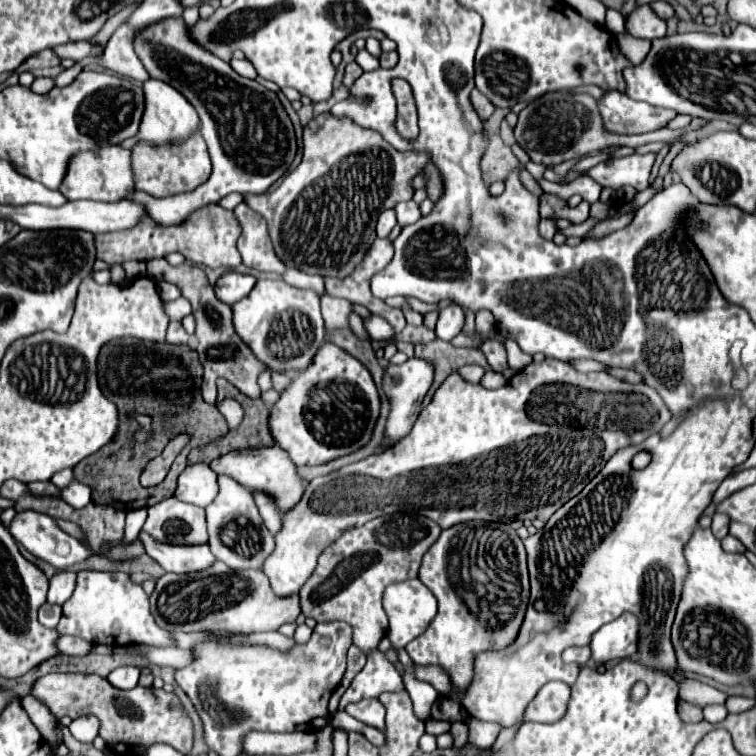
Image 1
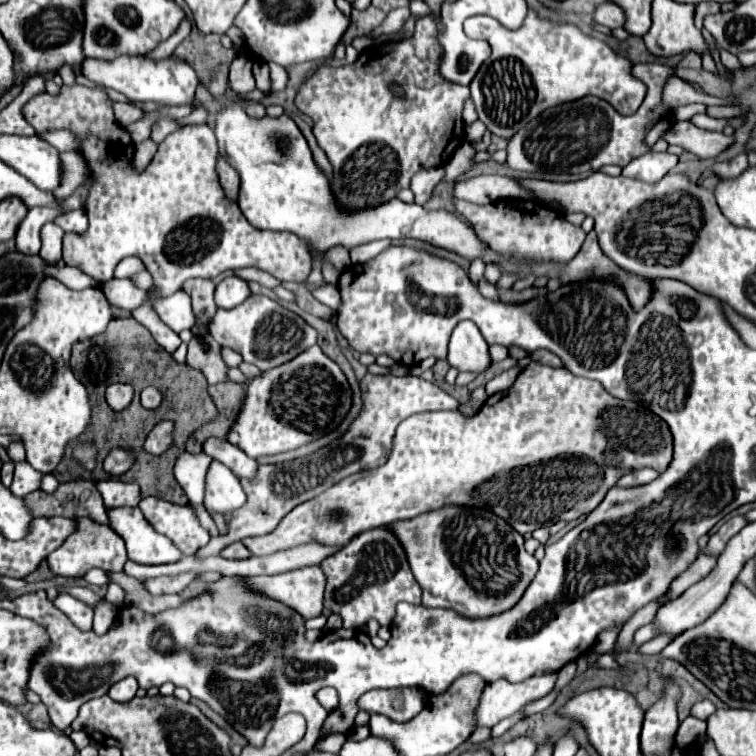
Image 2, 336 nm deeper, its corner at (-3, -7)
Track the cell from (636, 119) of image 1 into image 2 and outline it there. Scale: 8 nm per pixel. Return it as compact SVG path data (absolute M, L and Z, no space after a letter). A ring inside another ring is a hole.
M674 122L664 134L668 144L678 144L700 158L716 158L734 144L734 136L702 130L692 122Z

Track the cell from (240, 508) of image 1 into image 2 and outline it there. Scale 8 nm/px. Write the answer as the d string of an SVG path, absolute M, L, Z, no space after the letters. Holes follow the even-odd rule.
M212 460L206 474L204 506L208 510L214 510L226 516L234 508L240 508L244 502L246 502L246 496L240 486L240 480L222 462Z

